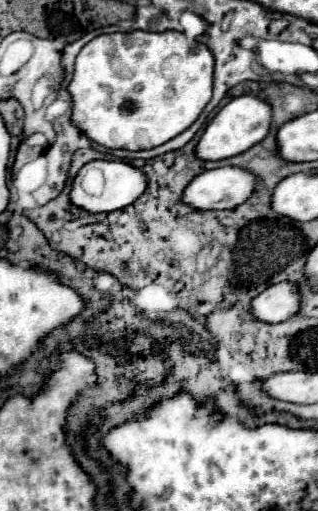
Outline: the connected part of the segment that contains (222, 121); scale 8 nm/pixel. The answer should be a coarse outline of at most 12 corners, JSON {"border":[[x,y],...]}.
{"border":[[233,98],[207,124],[195,156],[223,160],[259,144],[269,104]]}

